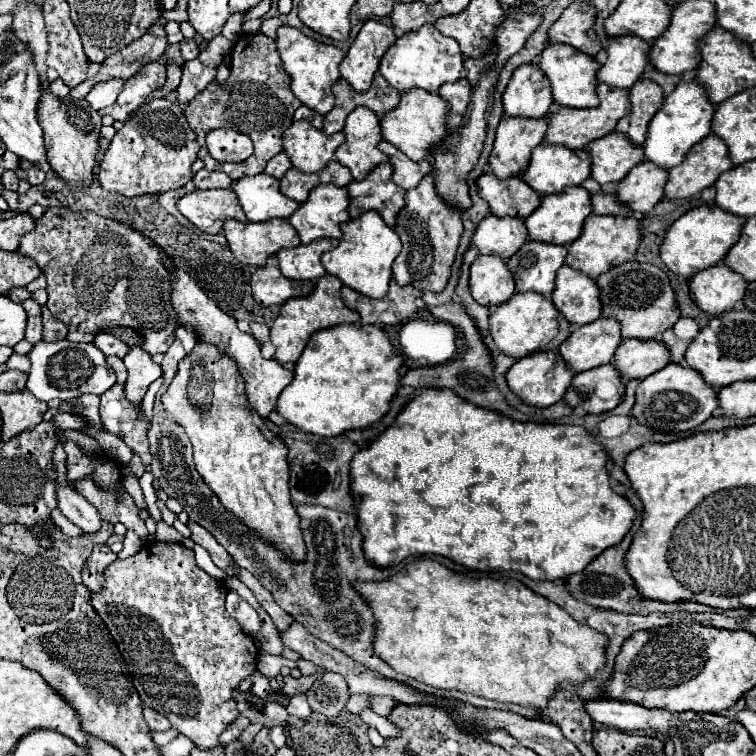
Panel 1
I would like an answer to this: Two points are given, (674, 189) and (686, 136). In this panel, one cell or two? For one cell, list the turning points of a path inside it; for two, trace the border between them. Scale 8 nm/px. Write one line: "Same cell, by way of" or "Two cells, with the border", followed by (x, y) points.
Two cells, with the border (669, 170), (672, 167), (676, 167), (676, 165), (680, 165), (686, 158), (688, 151), (696, 143), (702, 141), (704, 137), (711, 134)

